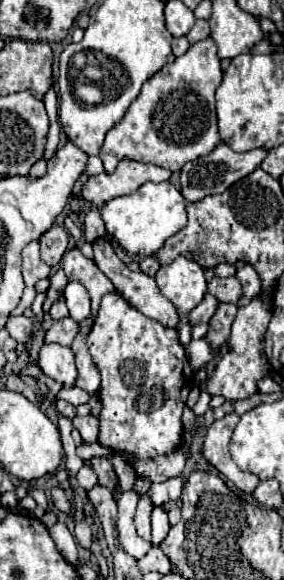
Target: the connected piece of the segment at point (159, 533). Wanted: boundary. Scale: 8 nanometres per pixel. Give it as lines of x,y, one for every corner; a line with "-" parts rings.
154,506
152,510
152,544
160,546
164,542
164,538
168,536
170,524
168,524
168,516
166,512
162,512
160,508

